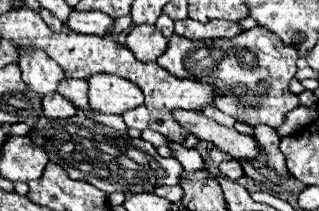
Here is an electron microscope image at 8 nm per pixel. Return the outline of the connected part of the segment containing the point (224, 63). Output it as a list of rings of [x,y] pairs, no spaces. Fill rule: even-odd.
[[[262,26],[246,30],[236,38],[224,40],[188,40],[174,34],[168,42],[168,50],[156,62],[178,78],[198,80],[214,84],[220,90],[222,100],[216,100],[216,108],[236,120],[250,126],[268,124],[272,128],[282,126],[286,114],[296,108],[296,96],[288,90],[288,82],[296,74],[296,48],[280,42],[276,34]]]

